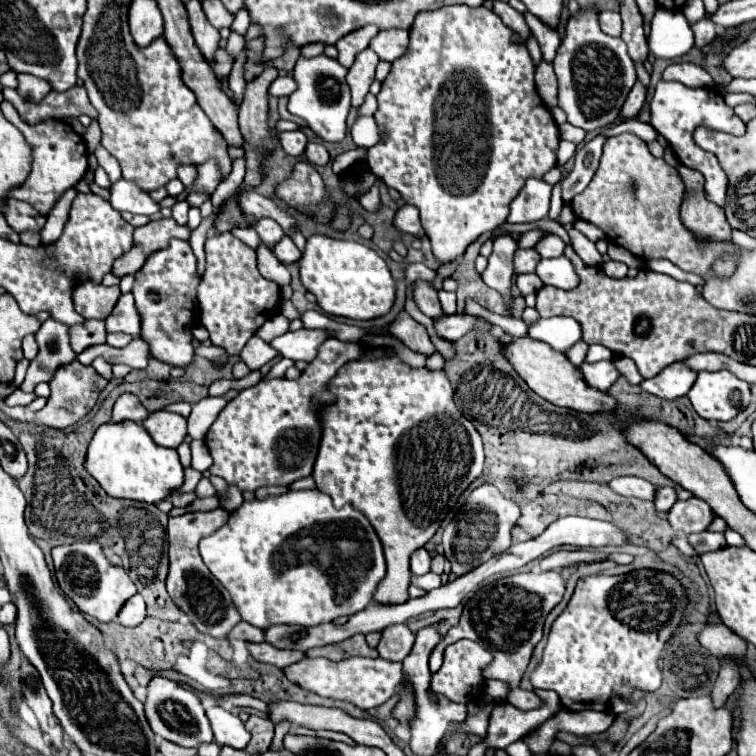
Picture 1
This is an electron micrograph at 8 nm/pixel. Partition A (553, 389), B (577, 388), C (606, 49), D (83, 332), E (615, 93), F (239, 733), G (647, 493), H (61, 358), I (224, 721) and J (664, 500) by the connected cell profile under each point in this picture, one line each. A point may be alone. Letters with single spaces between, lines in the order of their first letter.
A B
C E
D
F I
G
H
J

